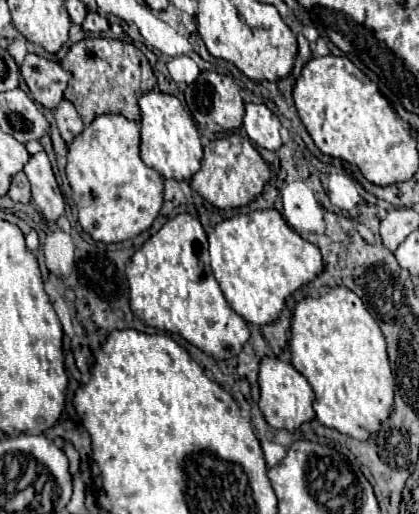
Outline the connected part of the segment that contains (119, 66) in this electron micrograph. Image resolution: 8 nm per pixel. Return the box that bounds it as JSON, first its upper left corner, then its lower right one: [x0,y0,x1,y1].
[61,38,157,124]

